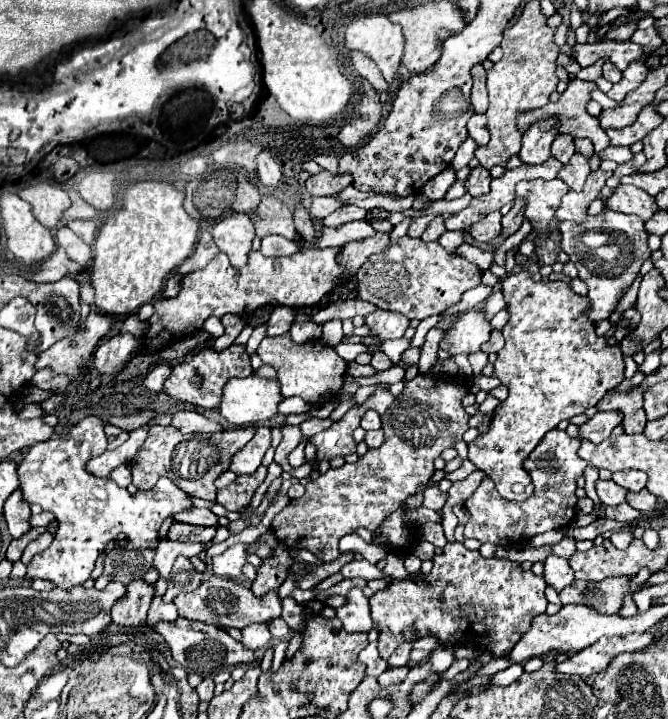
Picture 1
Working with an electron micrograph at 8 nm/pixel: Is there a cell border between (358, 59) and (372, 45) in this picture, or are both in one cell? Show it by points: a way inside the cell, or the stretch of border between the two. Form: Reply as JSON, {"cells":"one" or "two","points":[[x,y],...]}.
{"cells":"two","points":[[351,52],[359,51],[368,55],[376,63],[384,79],[391,86]]}

